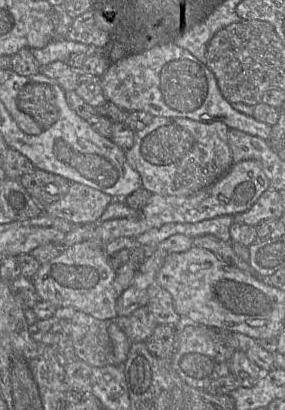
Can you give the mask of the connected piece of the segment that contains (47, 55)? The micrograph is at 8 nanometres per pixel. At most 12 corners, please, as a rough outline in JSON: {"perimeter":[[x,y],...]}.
{"perimeter":[[54,38],[31,50],[43,67],[66,62],[73,53],[104,52],[104,47]]}

